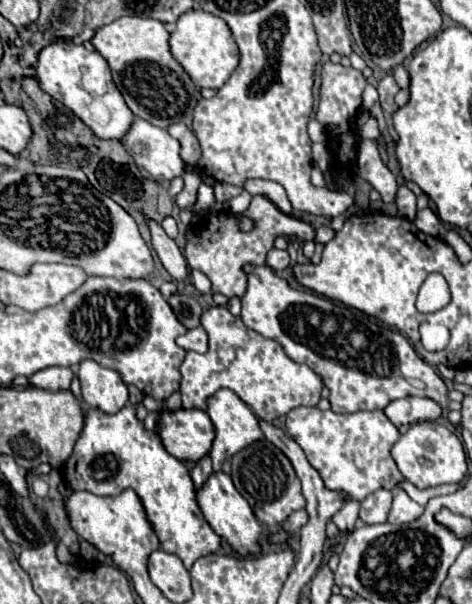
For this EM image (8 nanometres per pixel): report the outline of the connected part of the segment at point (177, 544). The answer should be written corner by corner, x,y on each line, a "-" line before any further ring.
126,404
112,416
88,408
84,414
84,428
74,444
72,460
72,490
88,490
96,496
114,496
126,488
136,490
162,542
162,550
176,554
188,570
200,556
218,552
222,540
214,534
198,508
188,468
166,452
154,430
150,432
144,428
132,404

